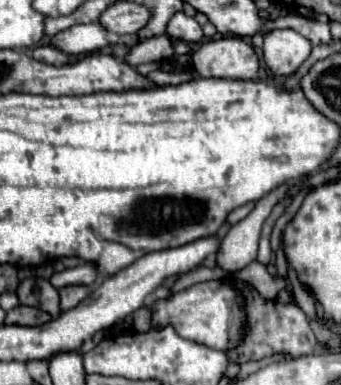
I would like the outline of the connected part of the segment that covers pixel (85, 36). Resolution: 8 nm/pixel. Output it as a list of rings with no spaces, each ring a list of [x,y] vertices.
[[[88,23],[88,25],[74,25],[66,31],[56,33],[50,43],[58,47],[60,51],[68,55],[82,55],[82,53],[92,53],[104,45],[106,41],[106,29],[100,23]]]

